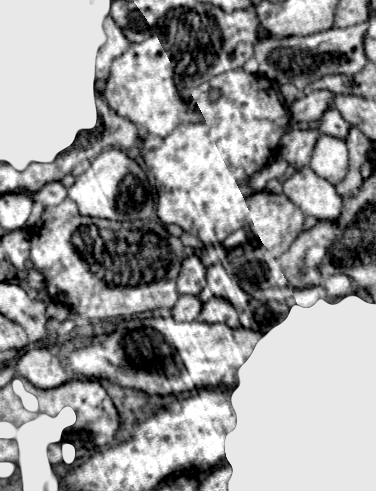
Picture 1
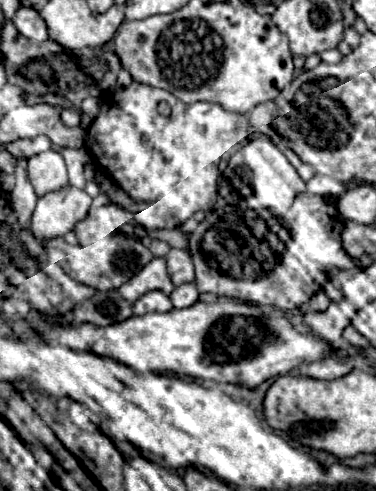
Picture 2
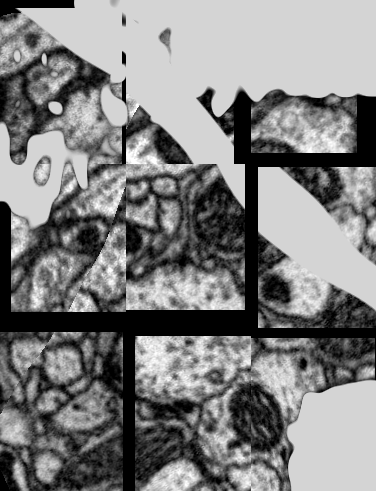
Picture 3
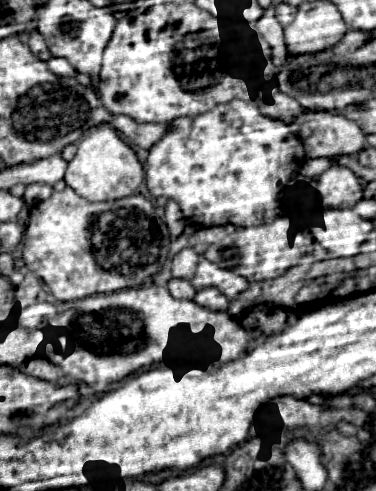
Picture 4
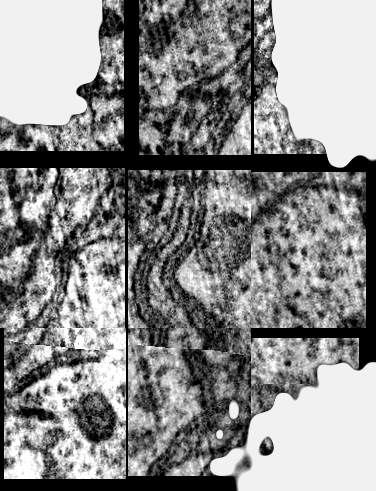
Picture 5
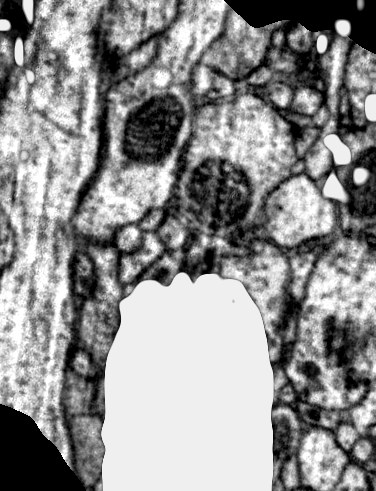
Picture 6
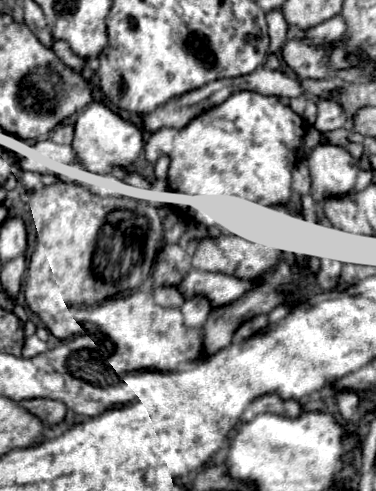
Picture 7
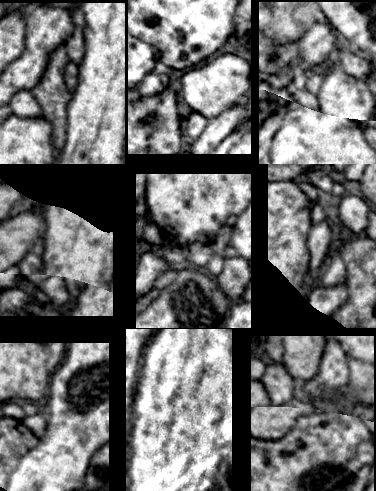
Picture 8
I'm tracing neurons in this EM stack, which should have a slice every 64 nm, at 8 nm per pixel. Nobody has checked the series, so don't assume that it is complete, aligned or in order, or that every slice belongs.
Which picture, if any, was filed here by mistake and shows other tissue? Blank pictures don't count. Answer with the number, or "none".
5

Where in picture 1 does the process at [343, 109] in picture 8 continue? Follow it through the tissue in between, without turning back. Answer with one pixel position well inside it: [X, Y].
[330, 158]

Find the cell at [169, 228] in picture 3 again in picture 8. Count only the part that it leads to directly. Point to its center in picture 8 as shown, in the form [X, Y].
[234, 278]

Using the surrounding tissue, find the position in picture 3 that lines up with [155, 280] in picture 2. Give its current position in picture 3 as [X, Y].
[145, 212]

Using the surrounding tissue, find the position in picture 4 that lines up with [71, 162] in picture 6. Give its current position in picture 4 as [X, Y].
[169, 388]

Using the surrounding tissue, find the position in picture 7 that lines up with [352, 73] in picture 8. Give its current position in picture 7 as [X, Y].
[358, 166]

